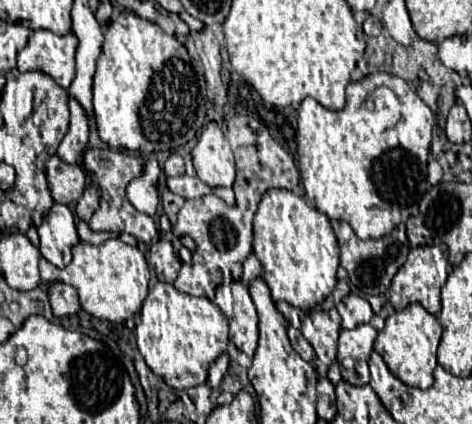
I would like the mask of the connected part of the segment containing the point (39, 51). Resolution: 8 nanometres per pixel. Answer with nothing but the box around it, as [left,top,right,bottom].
[19,29,77,89]

